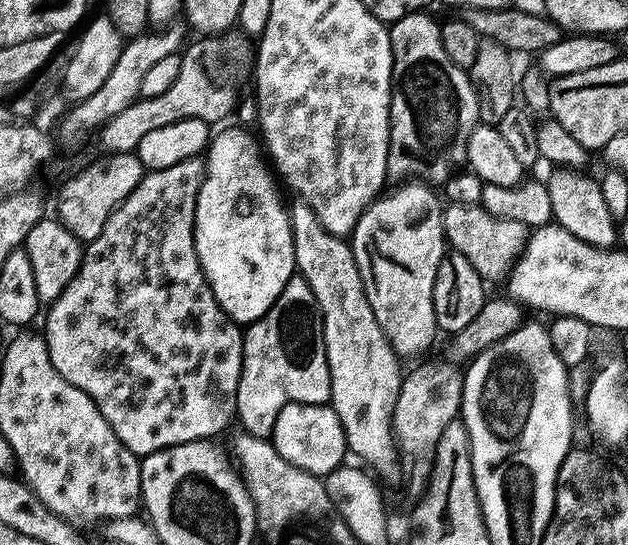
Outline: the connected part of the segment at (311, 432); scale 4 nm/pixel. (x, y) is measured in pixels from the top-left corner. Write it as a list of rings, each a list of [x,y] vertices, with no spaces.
[[[324,403],[287,404],[277,415],[271,442],[288,463],[318,477],[330,475],[336,467],[346,462],[343,425],[335,409]]]

